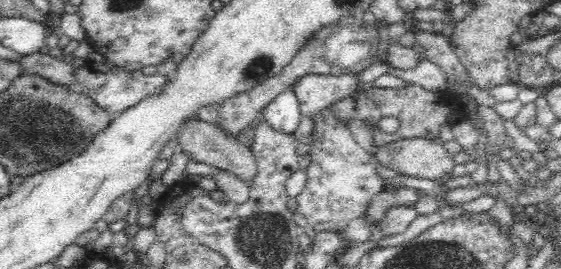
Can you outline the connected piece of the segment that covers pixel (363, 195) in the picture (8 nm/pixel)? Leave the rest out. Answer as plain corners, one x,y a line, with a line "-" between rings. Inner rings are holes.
332,108
320,110
312,119
318,139
311,146
307,181
297,196
297,210
308,219
315,232
336,232
342,237
343,244
368,242
372,238
373,226
366,219
366,210
372,199
385,190
384,178
376,172
380,161
376,154
370,155
358,145
346,124
336,119

